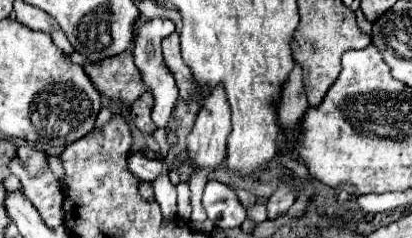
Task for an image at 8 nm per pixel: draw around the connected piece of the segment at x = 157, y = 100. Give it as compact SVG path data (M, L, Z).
M154 17L154 19L148 19L144 25L138 27L138 35L136 35L136 47L134 47L134 59L136 59L136 67L142 75L142 81L144 85L148 87L148 91L152 93L154 97L154 107L152 107L152 121L156 123L158 129L164 129L169 127L170 113L172 113L172 107L176 103L176 97L178 97L178 87L176 87L176 81L170 73L170 69L164 65L162 61L162 49L160 49L160 41L170 35L174 31L174 23L168 21L168 19L162 19L162 17Z

